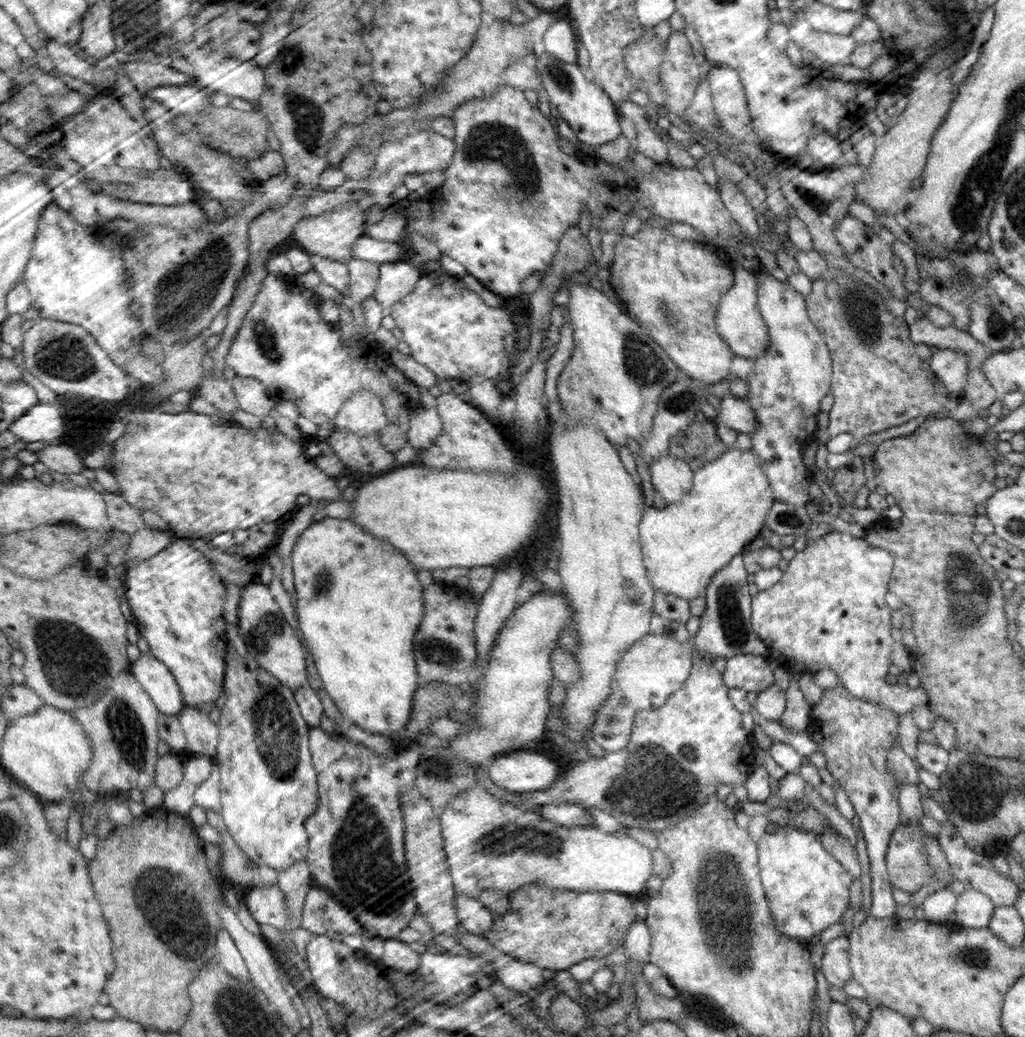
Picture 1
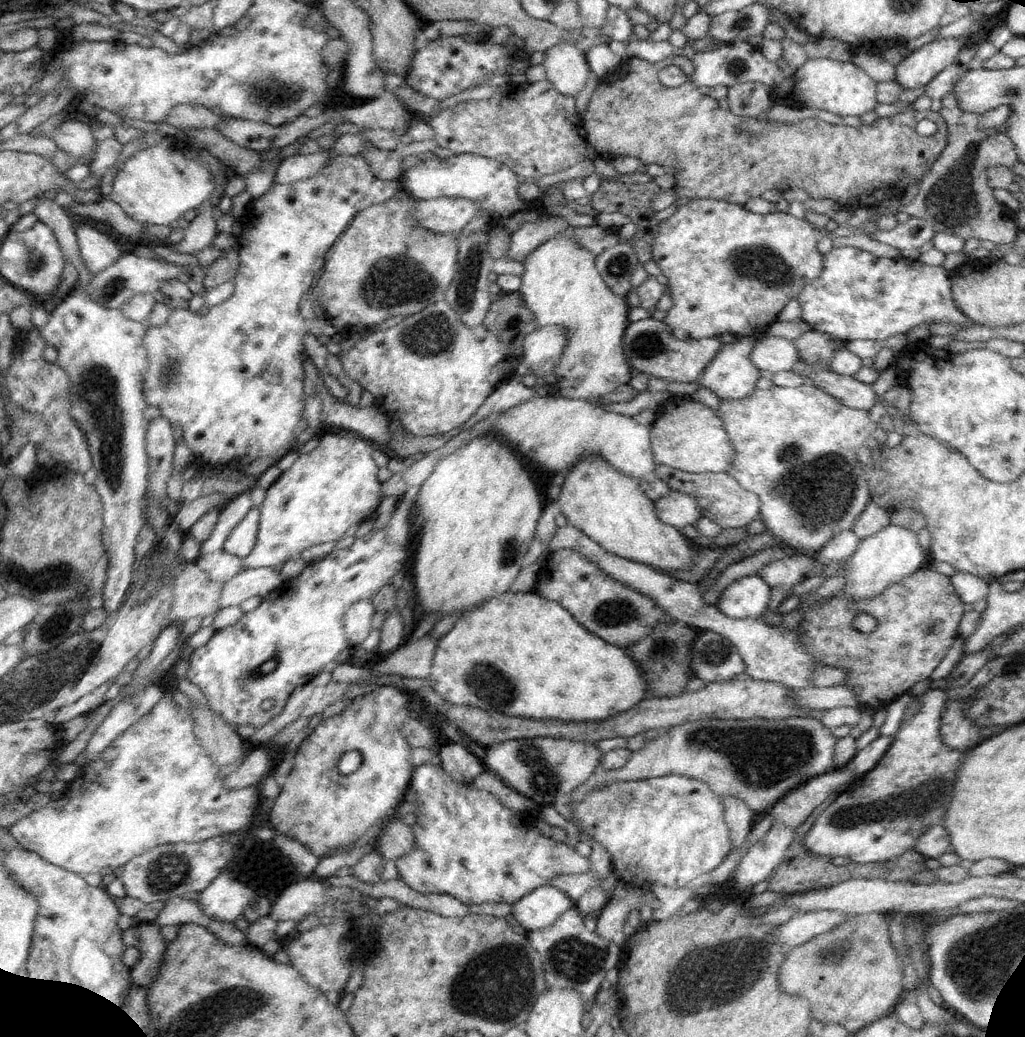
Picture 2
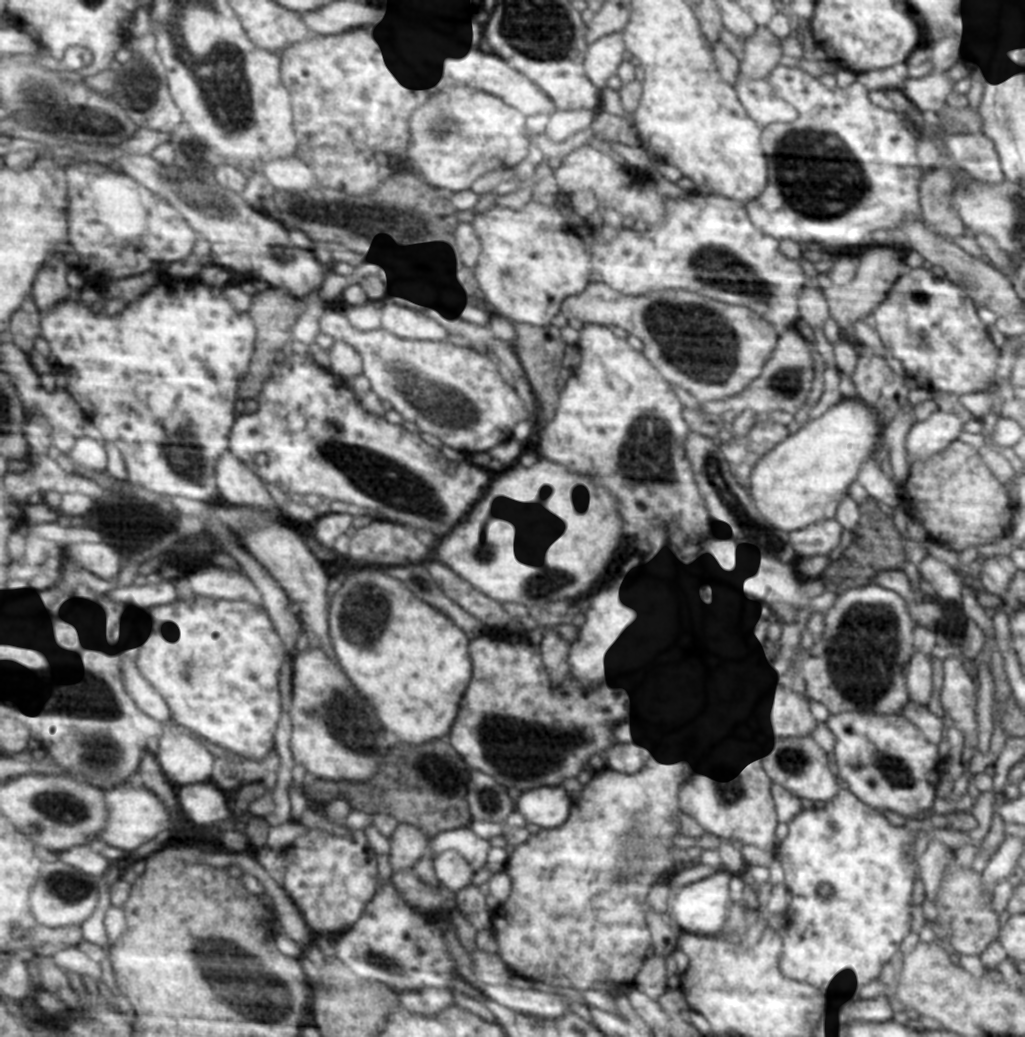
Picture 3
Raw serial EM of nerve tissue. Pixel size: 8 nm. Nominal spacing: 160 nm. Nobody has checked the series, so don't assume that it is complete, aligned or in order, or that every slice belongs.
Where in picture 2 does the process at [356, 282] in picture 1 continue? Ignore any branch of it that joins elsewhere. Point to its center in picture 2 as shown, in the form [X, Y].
[221, 565]

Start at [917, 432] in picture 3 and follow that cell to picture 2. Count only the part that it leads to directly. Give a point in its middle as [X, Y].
[567, 68]

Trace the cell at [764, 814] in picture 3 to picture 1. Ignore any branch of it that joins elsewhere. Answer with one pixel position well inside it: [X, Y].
[679, 757]

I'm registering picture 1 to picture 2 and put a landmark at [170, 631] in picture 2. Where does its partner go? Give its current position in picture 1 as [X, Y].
[298, 246]

